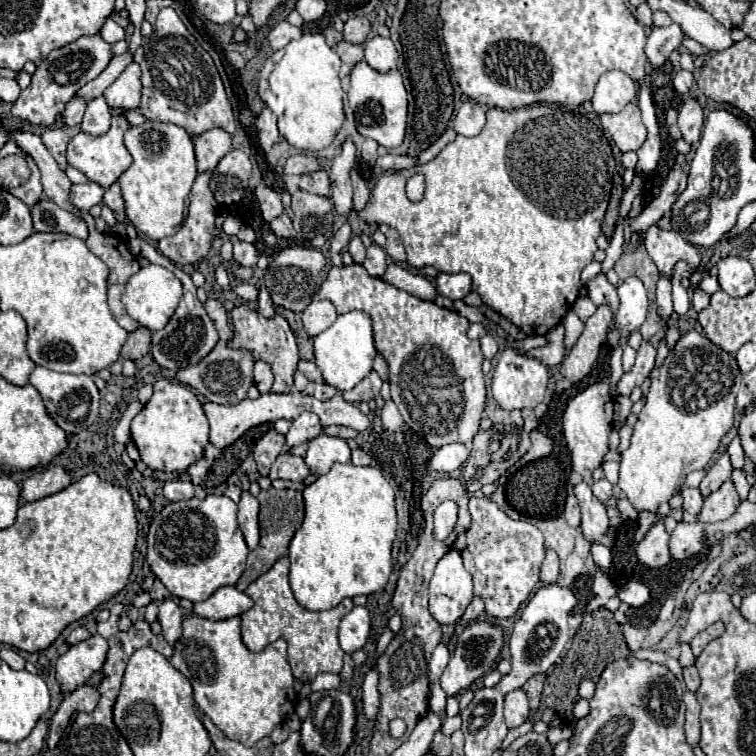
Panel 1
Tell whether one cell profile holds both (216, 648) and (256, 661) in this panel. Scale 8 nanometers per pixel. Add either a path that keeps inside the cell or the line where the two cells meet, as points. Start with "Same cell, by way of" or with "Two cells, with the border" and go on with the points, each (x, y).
Same cell, by way of (236, 661), (258, 658)

